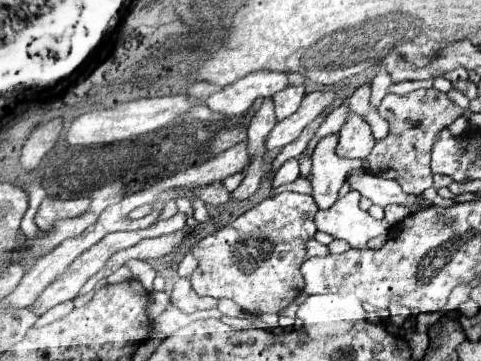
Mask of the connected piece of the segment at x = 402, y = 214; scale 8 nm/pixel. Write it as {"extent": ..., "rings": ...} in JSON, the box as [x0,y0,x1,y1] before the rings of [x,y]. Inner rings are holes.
{"extent":[384,205,411,226],"rings":[[[388,205],[384,208],[385,219],[391,226],[398,224],[400,220],[403,220],[410,214],[411,207],[405,207],[402,205]]]}

